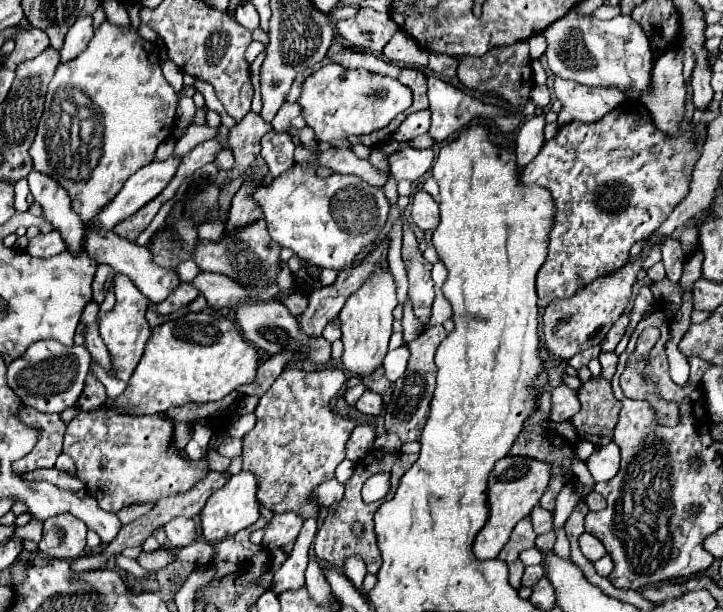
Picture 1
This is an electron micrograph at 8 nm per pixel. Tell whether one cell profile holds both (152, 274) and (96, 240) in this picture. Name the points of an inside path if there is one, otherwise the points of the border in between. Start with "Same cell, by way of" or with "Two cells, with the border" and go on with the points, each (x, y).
Same cell, by way of (146, 269)

